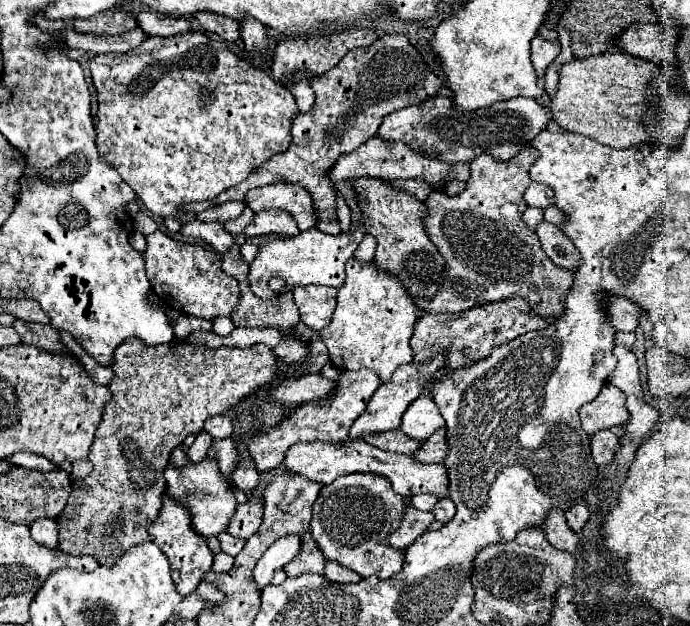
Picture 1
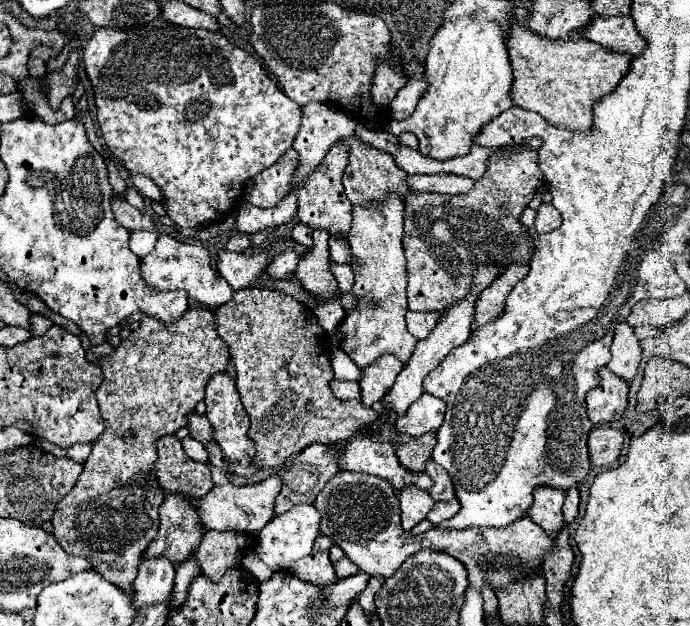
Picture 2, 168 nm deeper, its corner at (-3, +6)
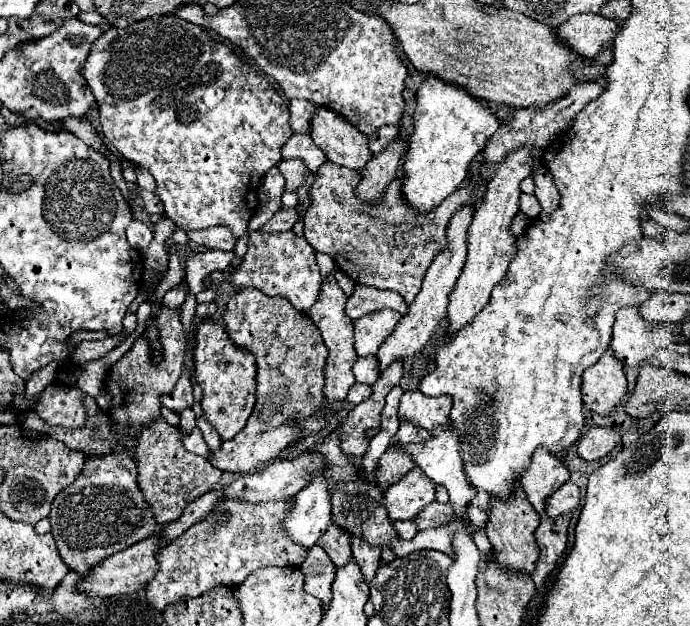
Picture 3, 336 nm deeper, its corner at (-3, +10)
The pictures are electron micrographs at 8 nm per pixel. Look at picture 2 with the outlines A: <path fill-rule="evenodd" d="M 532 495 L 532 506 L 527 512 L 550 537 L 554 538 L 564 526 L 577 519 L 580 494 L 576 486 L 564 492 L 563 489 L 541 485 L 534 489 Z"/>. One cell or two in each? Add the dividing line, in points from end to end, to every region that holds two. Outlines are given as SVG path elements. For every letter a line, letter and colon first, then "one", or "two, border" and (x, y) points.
A: two, border (565, 491), (561, 512), (563, 520), (567, 524)

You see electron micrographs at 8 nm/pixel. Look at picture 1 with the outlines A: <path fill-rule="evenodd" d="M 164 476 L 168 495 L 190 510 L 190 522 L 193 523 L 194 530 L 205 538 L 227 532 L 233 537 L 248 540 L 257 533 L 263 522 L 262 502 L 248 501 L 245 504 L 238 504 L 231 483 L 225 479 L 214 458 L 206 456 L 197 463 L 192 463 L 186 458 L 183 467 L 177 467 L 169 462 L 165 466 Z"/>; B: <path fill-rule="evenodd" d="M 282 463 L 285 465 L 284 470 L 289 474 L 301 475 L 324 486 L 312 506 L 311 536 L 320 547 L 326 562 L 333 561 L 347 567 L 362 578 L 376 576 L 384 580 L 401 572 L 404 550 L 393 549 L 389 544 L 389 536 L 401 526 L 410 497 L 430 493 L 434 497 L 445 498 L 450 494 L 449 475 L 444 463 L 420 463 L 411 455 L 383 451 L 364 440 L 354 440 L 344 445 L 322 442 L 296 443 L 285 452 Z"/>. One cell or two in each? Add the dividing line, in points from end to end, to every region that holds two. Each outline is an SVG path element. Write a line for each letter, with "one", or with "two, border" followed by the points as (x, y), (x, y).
A: two, border (237, 503), (236, 509), (233, 512), (233, 518), (225, 528), (226, 531)
B: two, border (323, 485), (342, 474), (369, 471), (383, 475), (399, 494), (408, 499)

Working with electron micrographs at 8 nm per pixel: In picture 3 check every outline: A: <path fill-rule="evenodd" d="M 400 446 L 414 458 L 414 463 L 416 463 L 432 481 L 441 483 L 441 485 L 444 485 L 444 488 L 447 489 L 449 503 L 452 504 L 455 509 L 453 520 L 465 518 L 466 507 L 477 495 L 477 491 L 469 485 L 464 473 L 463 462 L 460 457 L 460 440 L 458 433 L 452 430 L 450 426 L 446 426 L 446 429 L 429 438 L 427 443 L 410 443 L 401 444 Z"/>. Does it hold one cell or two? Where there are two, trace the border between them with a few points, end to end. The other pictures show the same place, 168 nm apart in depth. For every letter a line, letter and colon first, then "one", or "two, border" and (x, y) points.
A: one

